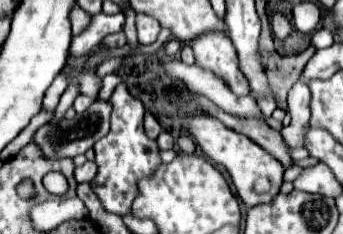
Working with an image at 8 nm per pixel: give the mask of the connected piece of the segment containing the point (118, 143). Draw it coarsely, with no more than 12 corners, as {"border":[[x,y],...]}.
{"border":[[116,86],[90,186],[106,212],[132,214],[138,180],[162,164],[142,102]]}

